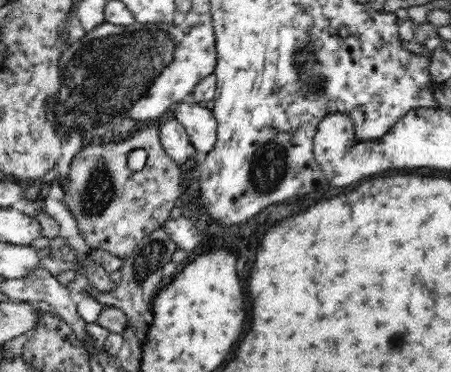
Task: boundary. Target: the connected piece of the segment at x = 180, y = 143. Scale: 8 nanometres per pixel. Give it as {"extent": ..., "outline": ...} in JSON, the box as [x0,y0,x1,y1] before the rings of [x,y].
{"extent":[158,116,197,164],"outline":[[[168,116],[158,124],[158,129],[161,145],[172,160],[181,164],[187,158],[190,158],[190,156],[197,156],[186,128],[182,126],[182,123],[178,119]]]}

